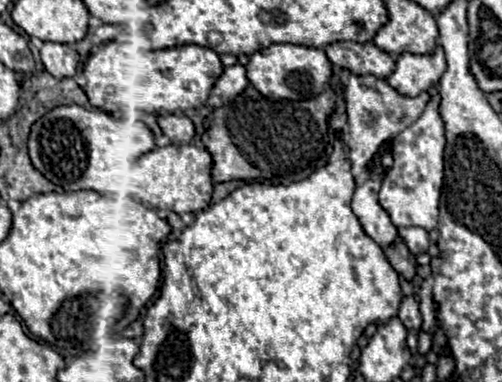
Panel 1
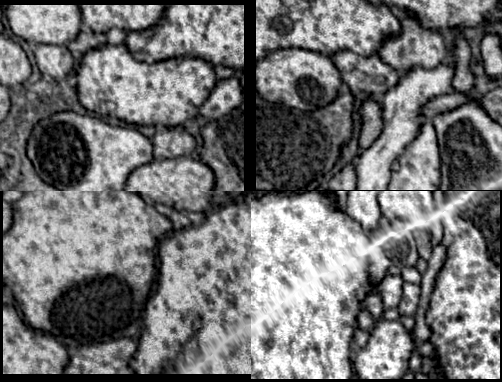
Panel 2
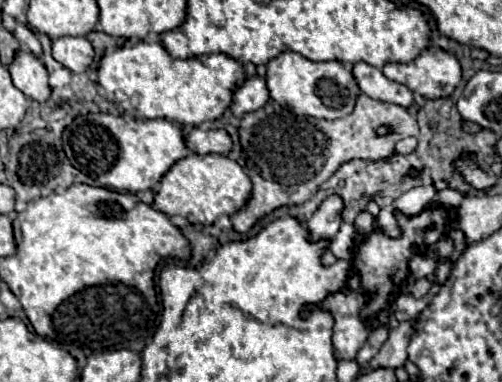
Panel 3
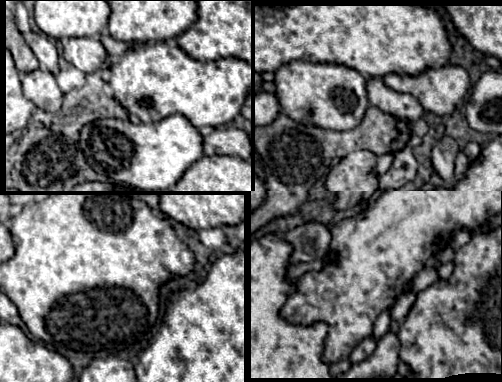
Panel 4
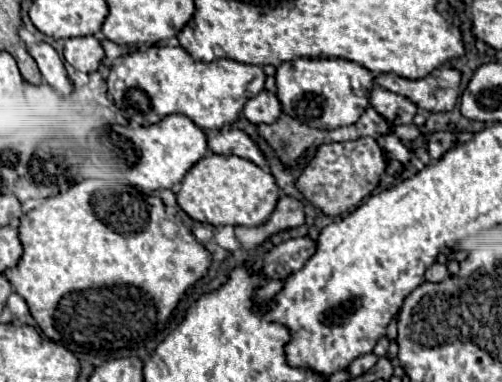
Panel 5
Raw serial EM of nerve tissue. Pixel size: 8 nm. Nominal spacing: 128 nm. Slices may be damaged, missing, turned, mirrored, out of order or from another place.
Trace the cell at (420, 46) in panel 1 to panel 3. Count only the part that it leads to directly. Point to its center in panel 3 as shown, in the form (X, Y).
(434, 74)

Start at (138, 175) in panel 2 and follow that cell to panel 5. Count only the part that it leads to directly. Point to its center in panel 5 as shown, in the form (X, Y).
(220, 190)

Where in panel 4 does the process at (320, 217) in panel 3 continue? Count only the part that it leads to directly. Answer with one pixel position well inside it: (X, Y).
(310, 242)

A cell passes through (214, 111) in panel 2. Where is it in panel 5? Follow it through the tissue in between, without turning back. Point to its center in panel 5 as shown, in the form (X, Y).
(265, 109)

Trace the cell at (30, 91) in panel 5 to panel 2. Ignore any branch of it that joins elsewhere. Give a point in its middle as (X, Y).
(5, 58)

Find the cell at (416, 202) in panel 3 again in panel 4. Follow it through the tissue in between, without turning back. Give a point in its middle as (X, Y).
(444, 162)

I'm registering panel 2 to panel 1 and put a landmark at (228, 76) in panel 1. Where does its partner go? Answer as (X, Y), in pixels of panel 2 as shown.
(216, 88)

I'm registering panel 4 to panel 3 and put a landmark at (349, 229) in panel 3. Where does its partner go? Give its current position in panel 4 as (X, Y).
(347, 225)

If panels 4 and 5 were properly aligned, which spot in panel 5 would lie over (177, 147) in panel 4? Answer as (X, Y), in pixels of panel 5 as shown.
(171, 147)

